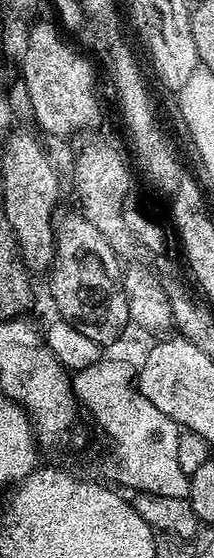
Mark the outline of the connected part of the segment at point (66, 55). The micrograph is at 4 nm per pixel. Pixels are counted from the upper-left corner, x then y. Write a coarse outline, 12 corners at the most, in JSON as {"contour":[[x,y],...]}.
{"contour":[[29,26],[20,62],[33,124],[70,137],[97,119],[91,58]]}

